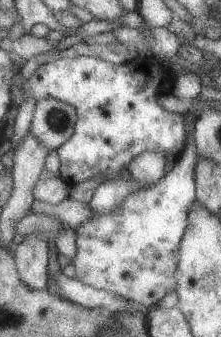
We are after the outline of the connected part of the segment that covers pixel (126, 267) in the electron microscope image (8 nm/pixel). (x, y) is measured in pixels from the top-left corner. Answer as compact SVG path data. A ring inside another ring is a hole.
M189 112L187 118L187 148L181 157L174 163L174 168L166 178L157 182L151 188L143 188L131 194L125 204L111 212L103 214L97 212L89 222L79 226L78 253L73 259L76 266L77 278L85 284L97 289L107 290L111 293L122 295L131 302L137 302L147 307L153 307L161 302L169 292L177 291L179 288L179 250L185 240L187 232L190 231L190 211L198 200L198 177L199 148L195 142L195 127L198 120L197 112Z

